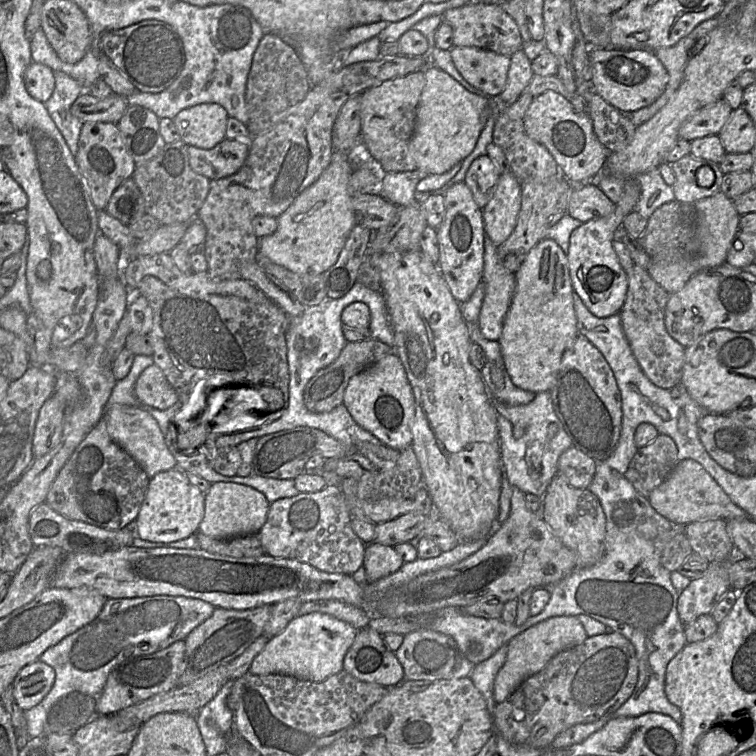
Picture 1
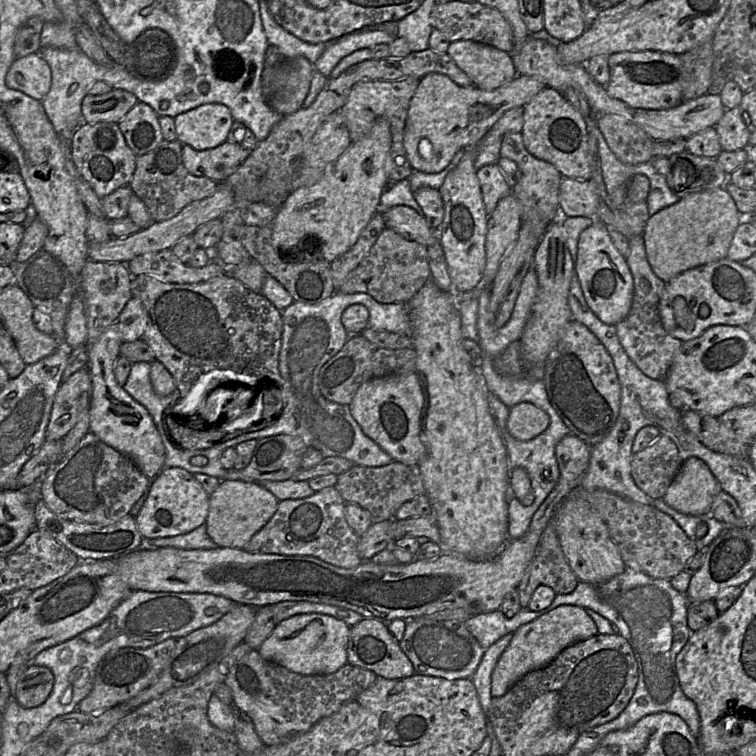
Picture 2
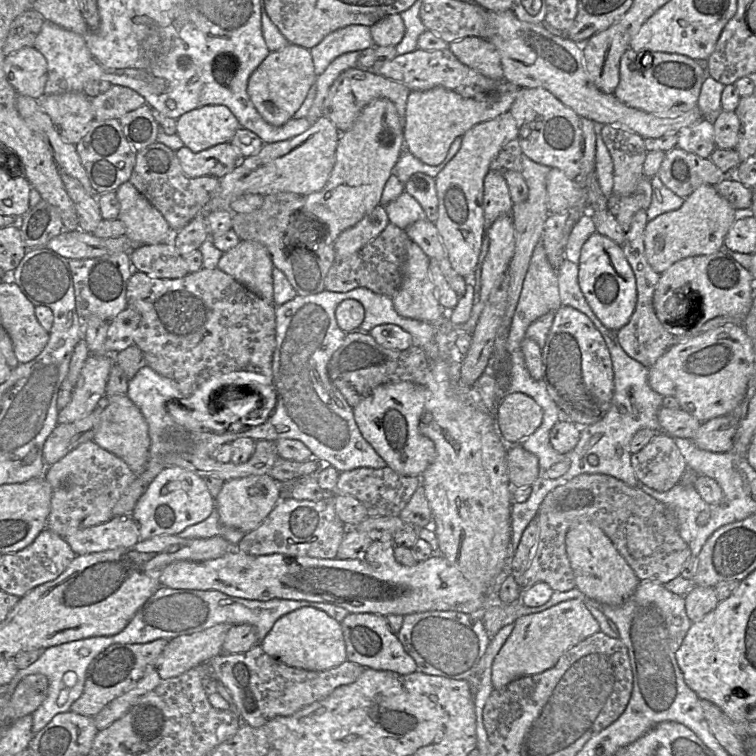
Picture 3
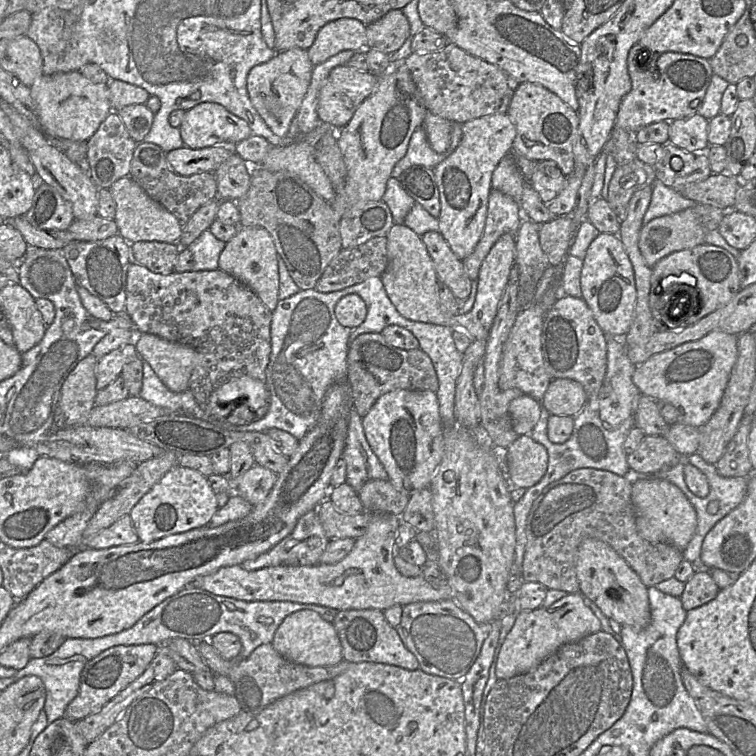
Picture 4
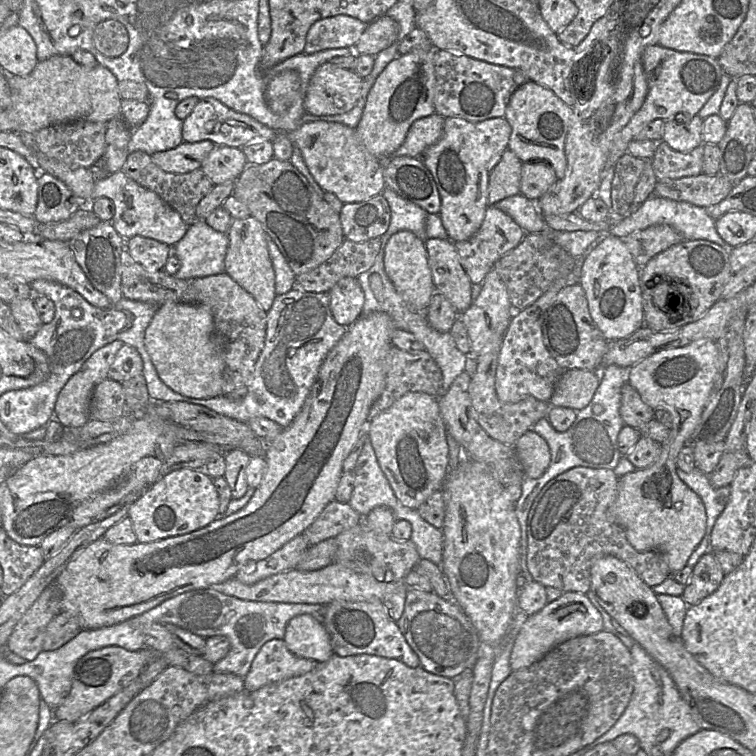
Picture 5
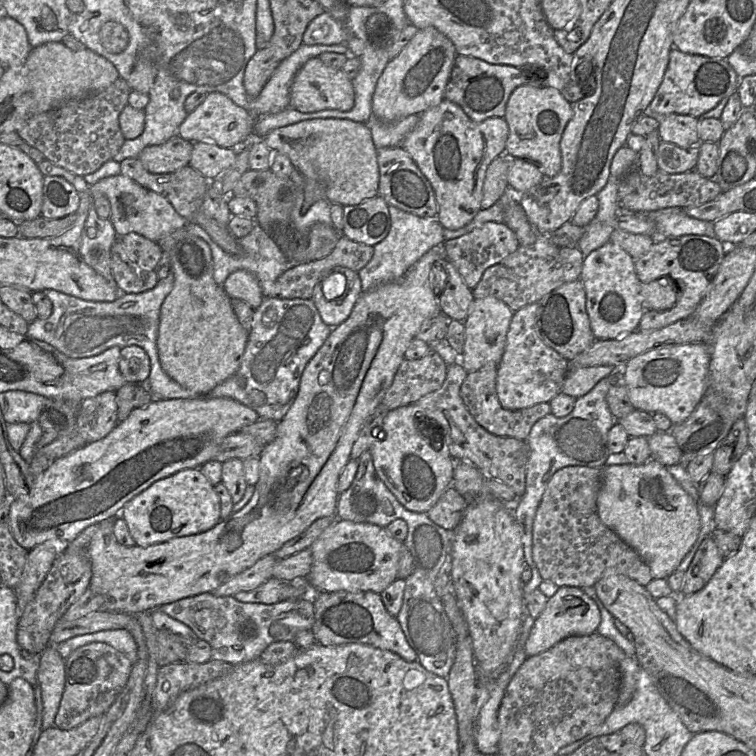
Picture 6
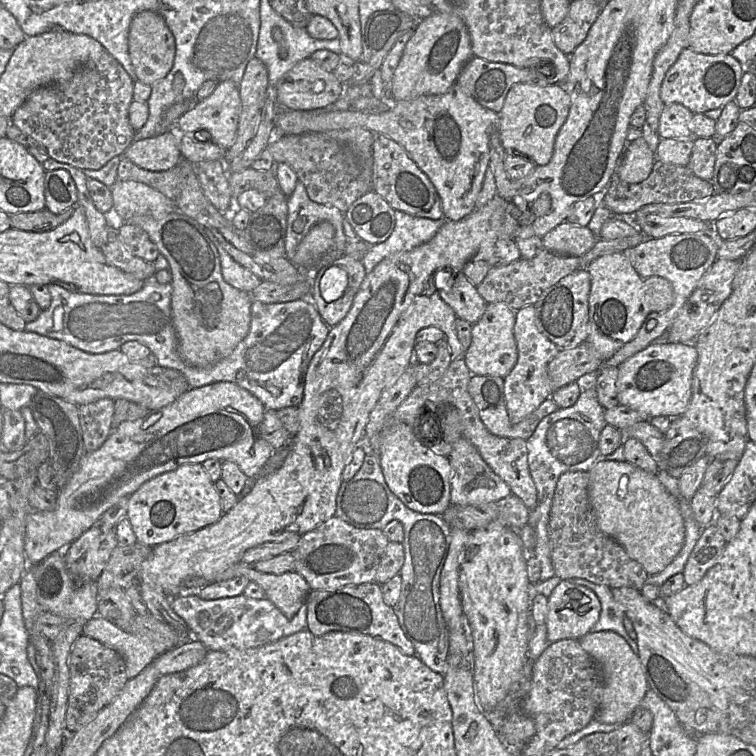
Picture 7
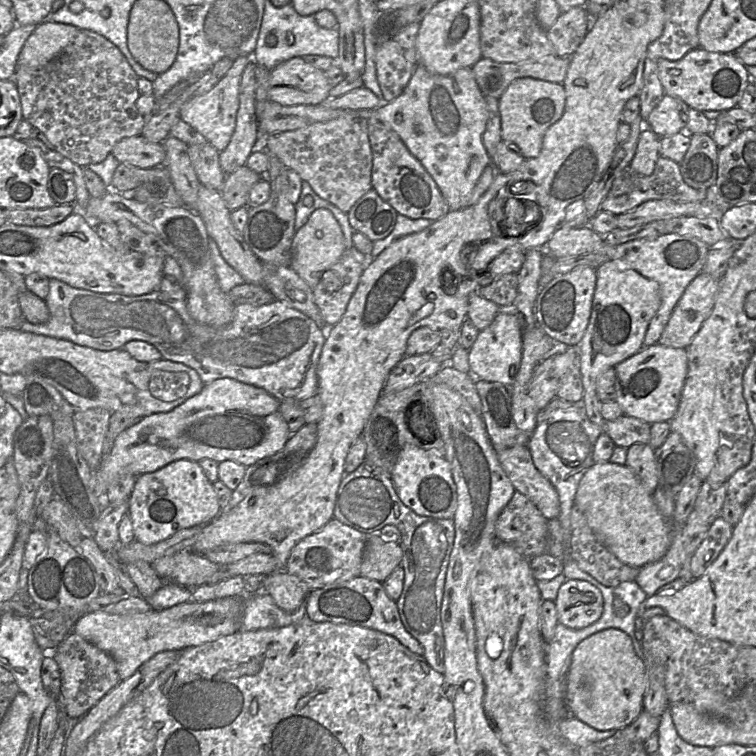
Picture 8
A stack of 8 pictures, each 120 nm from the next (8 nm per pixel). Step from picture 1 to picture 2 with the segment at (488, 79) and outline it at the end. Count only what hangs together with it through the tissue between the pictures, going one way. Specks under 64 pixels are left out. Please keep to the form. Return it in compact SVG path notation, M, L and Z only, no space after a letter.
M458 40L449 44L447 54L482 90L495 90L517 76L510 53L490 45Z

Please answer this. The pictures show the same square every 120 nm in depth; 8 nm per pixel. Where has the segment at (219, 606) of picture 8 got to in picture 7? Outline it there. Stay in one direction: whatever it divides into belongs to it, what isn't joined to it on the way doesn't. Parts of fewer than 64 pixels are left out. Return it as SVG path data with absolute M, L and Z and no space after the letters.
M99 615L83 625L82 634L117 651L125 661L128 679L137 676L158 656L168 651L163 643L147 636L128 633Z

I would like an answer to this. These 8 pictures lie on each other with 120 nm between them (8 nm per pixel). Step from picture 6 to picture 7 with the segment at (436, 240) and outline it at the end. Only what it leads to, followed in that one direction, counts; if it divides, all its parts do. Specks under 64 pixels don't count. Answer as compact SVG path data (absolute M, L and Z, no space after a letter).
M395 210L395 228L390 237L382 243L370 246L361 260L366 273L370 273L384 259L411 251L431 240L445 220L415 217Z

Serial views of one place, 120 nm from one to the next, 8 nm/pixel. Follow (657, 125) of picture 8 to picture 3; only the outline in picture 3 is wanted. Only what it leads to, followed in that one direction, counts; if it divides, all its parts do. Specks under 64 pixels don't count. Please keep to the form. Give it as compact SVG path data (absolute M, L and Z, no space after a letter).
M702 118L695 124L684 127L677 132L676 147L694 153L701 158L710 158L716 148L712 118Z

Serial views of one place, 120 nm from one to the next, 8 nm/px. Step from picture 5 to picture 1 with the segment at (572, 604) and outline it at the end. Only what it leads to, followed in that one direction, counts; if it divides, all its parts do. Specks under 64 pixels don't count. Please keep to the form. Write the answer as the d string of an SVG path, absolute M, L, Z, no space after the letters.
M576 616L548 618L513 637L508 642L508 653L494 681L494 700L506 700L528 677L541 671L559 652L584 642L587 634Z

